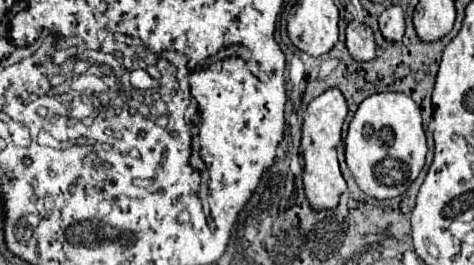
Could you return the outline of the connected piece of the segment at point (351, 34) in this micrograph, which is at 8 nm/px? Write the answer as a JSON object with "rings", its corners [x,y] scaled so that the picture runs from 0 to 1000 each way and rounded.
{"rings":[[[738,79],[730,102],[730,177],[751,230],[785,230],[793,215],[789,117],[759,79]]]}

